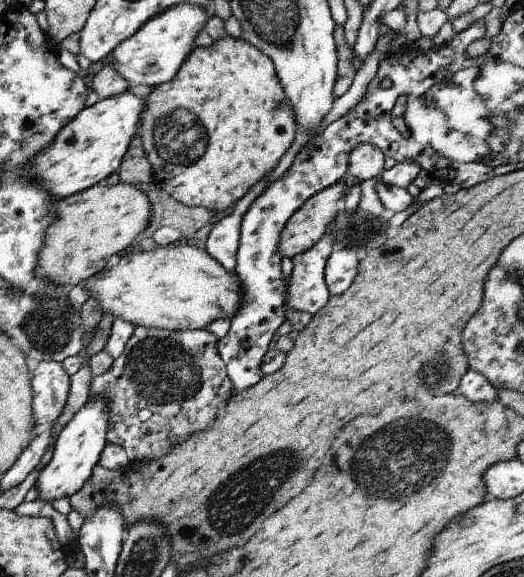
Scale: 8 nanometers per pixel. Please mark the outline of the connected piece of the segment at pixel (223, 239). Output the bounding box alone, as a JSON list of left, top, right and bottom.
[204,172,270,272]

